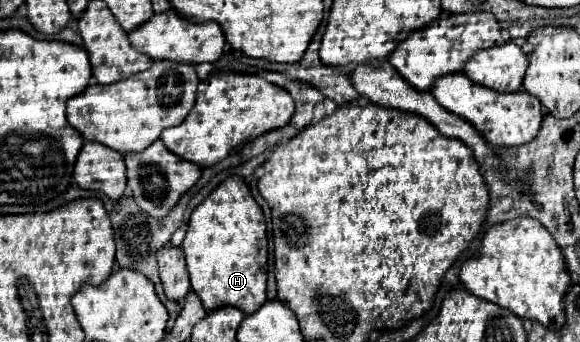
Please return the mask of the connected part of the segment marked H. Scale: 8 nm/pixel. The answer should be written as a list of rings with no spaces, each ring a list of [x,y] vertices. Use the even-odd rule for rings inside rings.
[[[229,175],[225,181],[221,181],[207,199],[193,209],[189,223],[187,223],[187,235],[181,245],[185,259],[187,259],[187,271],[191,279],[193,291],[203,301],[205,309],[217,309],[217,305],[235,305],[243,313],[253,313],[263,305],[267,299],[265,295],[265,283],[267,283],[267,227],[263,221],[263,211],[257,205],[257,201],[251,197],[247,183],[239,175]]]

